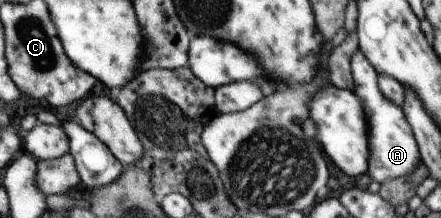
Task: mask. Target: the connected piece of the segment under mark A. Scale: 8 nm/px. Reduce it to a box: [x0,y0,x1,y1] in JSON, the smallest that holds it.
[350,50,423,184]

